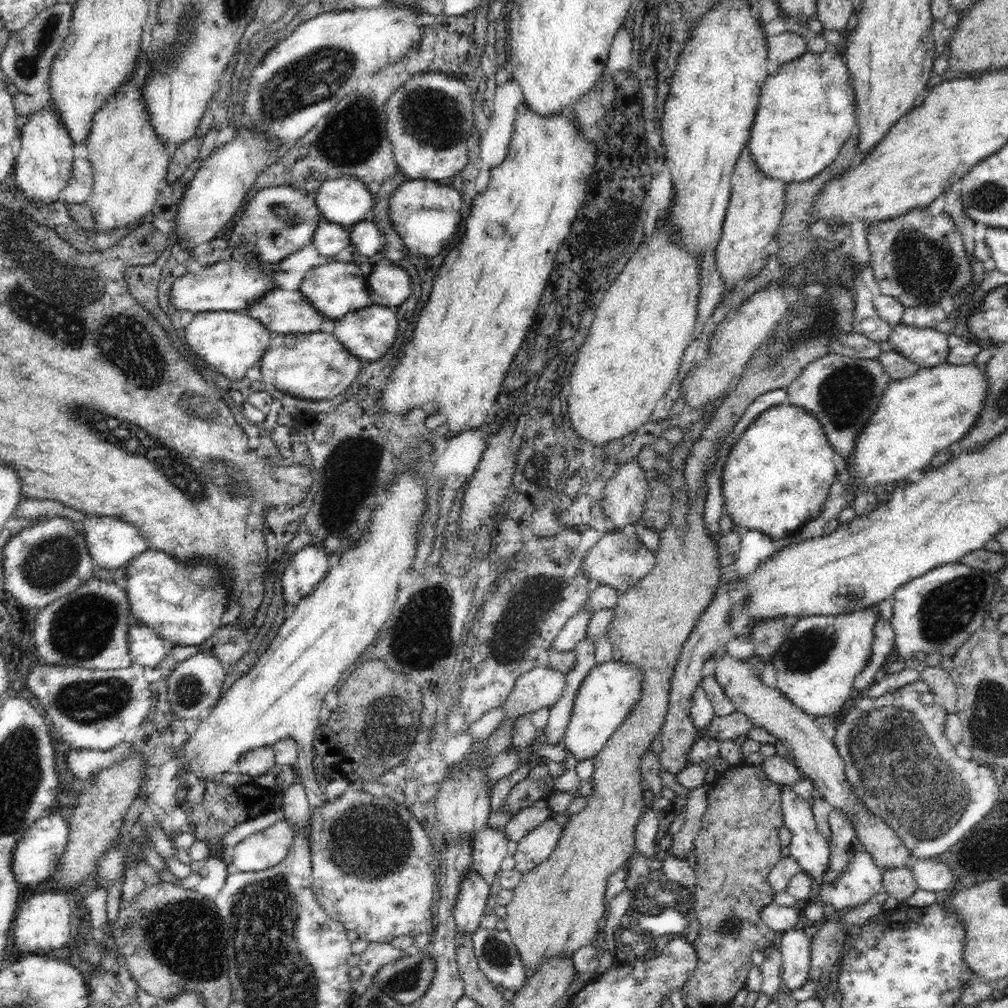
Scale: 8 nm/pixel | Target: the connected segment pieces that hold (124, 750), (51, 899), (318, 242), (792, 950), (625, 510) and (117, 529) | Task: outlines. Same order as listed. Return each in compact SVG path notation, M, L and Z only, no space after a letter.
M128 742L120 743L107 751L71 749L66 756L66 762L78 783L85 780L90 774L96 774L96 772L108 768L110 764L124 759L125 755L129 754L128 750L132 750L132 745Z
M49 888L42 893L32 893L31 896L20 906L20 911L15 917L14 942L24 952L46 952L62 951L62 948L70 940L72 926L70 920L74 911L73 903L70 900L70 893L63 890Z
M330 221L320 222L313 240L314 247L322 256L331 258L351 245L349 228Z
M790 929L782 933L782 987L785 990L800 988L809 978L811 934L807 931Z
M636 458L622 464L608 480L603 490L603 515L614 522L614 531L630 530L640 520L648 481Z
M87 515L80 533L94 564L108 570L126 568L133 558L148 549L138 528L120 517Z

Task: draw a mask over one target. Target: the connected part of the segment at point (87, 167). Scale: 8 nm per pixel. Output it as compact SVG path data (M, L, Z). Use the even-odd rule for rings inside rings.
M87 159L74 160L68 185L60 191L59 202L64 205L87 203L93 188L92 164Z

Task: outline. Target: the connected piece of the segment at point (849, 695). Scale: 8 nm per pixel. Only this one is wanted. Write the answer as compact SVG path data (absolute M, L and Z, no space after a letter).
M852 610L842 614L801 616L772 658L777 690L810 716L836 717L856 696L855 677L866 668L874 642L878 614L872 610Z

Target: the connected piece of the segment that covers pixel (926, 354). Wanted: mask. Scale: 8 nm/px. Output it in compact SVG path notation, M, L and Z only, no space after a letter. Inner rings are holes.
M898 323L892 326L888 338L891 350L920 365L930 368L945 363L948 356L948 334L934 328L918 328Z

